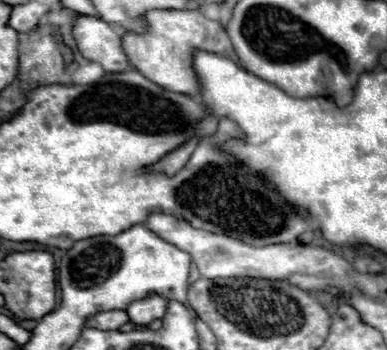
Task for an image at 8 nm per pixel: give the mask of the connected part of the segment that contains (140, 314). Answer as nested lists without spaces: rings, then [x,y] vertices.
[[[151,294],[143,300],[131,302],[127,312],[129,312],[131,322],[149,324],[155,318],[163,318],[167,312],[167,306],[169,306],[169,300],[163,300],[163,296],[159,296],[159,294]]]

